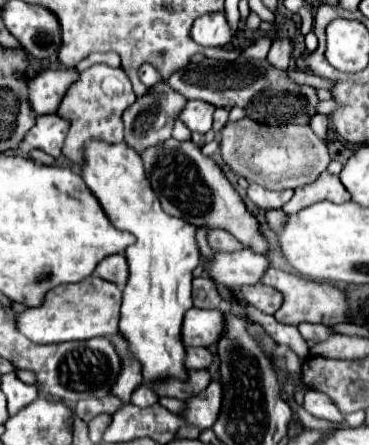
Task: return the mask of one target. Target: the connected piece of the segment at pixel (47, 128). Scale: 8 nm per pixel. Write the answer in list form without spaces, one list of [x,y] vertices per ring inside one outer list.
[[[45,114],[35,118],[35,126],[25,134],[23,142],[29,144],[29,148],[43,150],[57,158],[61,154],[63,140],[67,136],[67,122],[59,118],[57,114]]]

